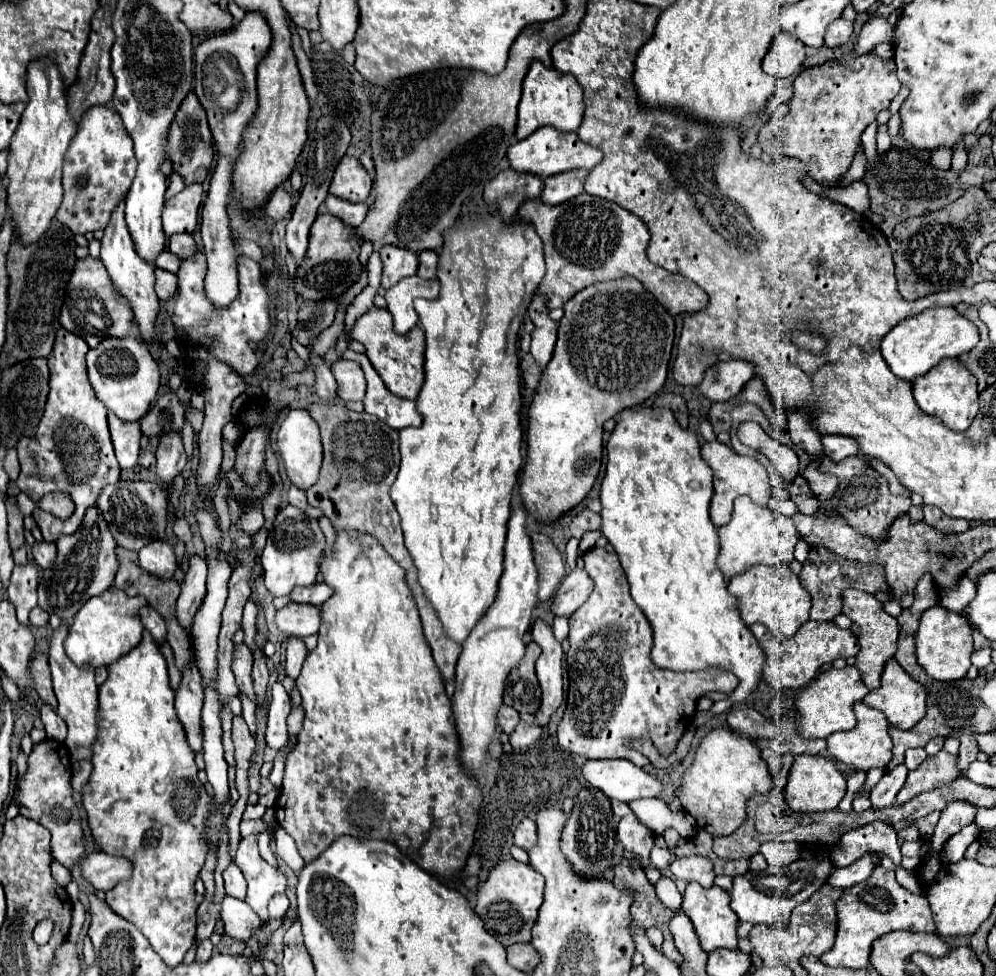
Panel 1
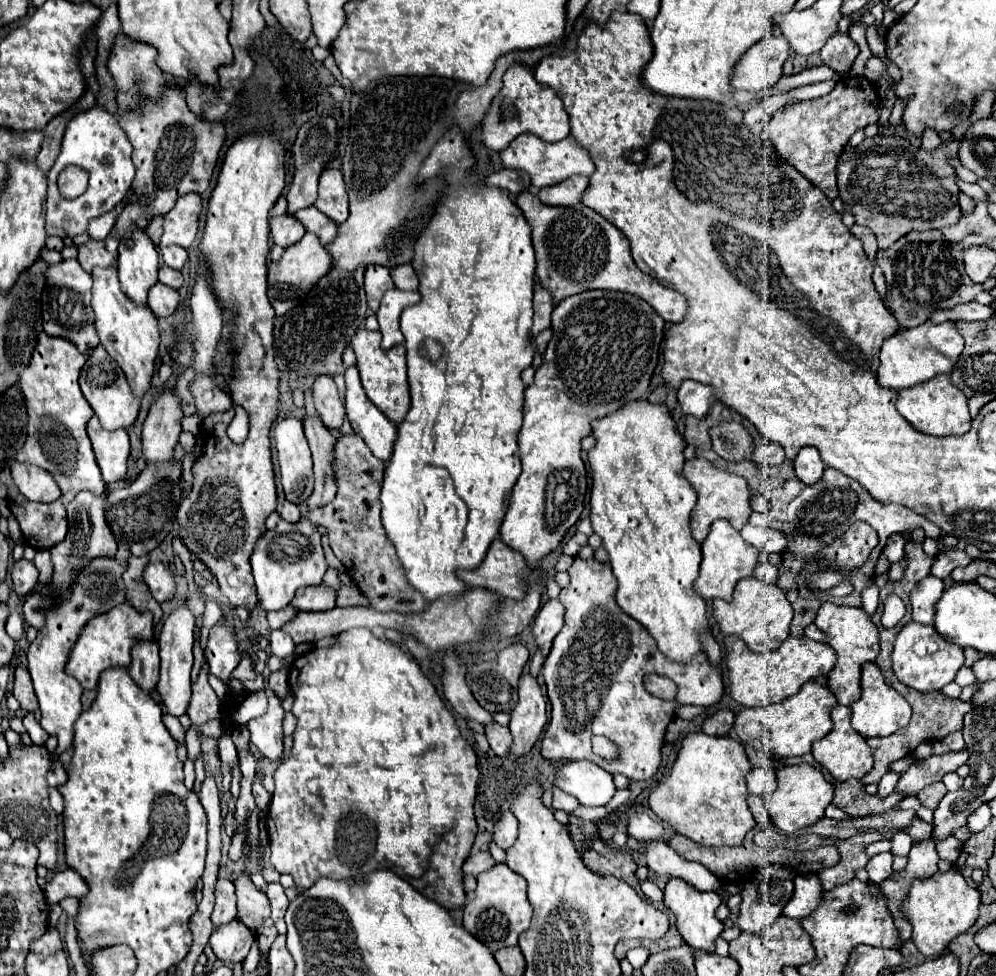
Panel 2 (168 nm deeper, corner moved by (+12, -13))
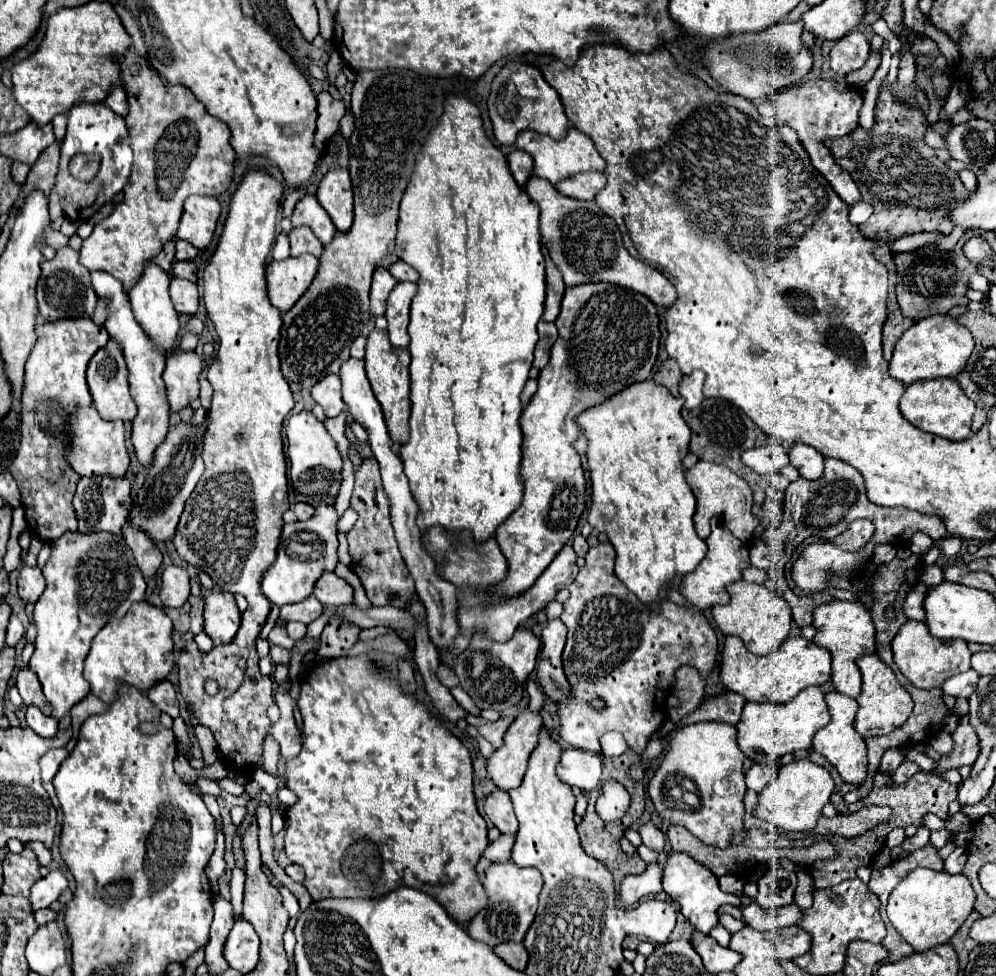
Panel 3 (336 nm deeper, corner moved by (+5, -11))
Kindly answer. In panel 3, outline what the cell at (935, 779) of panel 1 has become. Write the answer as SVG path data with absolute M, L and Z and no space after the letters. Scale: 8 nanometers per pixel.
M962 716L958 722L954 736L954 750L948 756L942 756L938 762L938 770L948 770L948 768L960 768L964 764L972 766L978 758L978 750L980 750L980 742L978 736L974 732L974 728L968 724L968 716Z

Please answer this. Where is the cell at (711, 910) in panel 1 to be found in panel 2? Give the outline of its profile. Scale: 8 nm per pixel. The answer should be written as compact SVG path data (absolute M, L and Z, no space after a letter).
M669 878L665 886L665 906L677 916L677 930L693 950L703 950L709 954L715 952L715 940L721 936L725 928L723 922L719 922L715 916L719 904L721 896L717 892L699 892L679 878Z

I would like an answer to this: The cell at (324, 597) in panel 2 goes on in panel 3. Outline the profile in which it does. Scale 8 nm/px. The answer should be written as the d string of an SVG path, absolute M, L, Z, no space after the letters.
M322 574L314 586L314 596L324 606L346 606L354 600L354 588L336 574Z

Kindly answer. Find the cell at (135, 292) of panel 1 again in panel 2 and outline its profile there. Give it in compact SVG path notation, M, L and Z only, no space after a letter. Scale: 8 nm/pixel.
M93 268L93 312L95 312L95 328L105 350L117 360L123 368L135 396L143 396L149 390L151 376L155 370L157 350L159 350L159 328L155 314L145 304L135 304L129 296L123 294L117 278L117 268Z

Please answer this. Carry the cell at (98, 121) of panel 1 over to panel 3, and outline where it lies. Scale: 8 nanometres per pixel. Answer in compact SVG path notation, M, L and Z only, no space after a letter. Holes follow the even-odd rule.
M76 102L68 112L68 128L62 142L62 156L60 156L60 172L56 178L56 192L60 196L62 212L72 222L84 222L92 218L106 202L114 198L114 194L122 192L122 188L128 182L130 168L132 168L132 148L128 138L126 122L120 114L112 112L104 102L90 104L90 102ZM74 154L100 154L102 166L92 182L80 182L68 172L68 162Z

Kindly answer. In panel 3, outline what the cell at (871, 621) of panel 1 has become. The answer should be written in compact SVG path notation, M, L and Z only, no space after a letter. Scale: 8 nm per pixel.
M834 600L820 604L814 610L814 622L816 628L814 644L826 648L832 656L832 684L836 690L850 698L858 698L862 674L856 666L856 658L862 654L874 654L876 652L876 640L874 640L874 624L870 618L870 612L860 602L846 602L846 600Z

